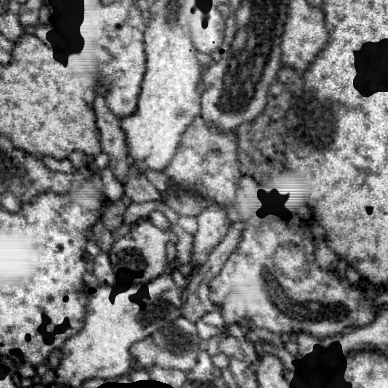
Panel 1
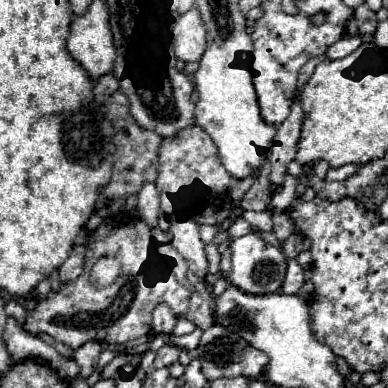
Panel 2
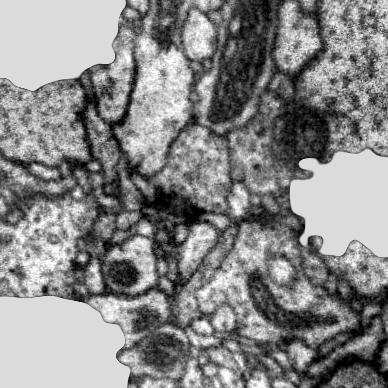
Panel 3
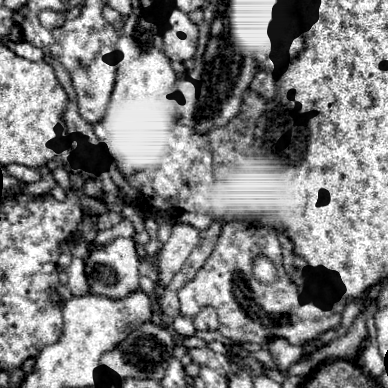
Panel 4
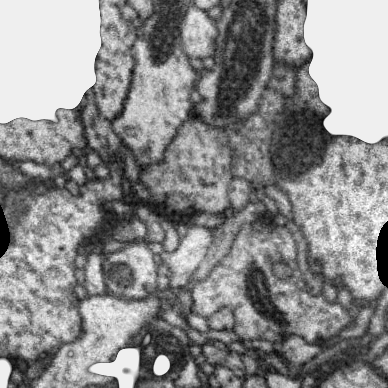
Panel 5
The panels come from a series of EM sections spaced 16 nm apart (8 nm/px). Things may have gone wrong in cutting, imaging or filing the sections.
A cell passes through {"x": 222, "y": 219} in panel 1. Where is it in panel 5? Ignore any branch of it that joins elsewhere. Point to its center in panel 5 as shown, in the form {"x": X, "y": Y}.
{"x": 190, "y": 253}

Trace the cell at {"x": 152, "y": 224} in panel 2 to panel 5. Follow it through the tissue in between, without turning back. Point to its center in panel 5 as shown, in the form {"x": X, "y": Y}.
{"x": 240, "y": 190}

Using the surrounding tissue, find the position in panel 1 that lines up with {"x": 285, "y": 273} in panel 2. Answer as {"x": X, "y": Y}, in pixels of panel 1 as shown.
{"x": 111, "y": 264}

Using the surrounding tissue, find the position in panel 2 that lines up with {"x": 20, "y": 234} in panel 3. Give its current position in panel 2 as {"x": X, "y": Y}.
{"x": 367, "y": 234}

